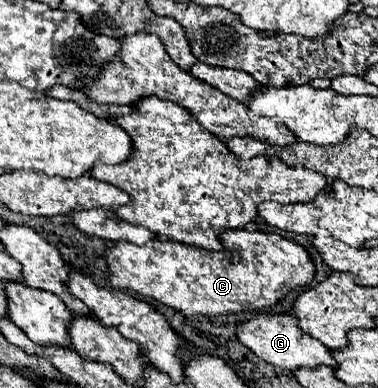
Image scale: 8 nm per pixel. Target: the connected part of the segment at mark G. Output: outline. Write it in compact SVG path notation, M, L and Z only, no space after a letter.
M265 312L253 314L247 322L237 324L235 336L257 358L261 358L273 366L279 366L279 368L295 370L295 368L315 368L319 364L337 366L337 362L333 360L329 350L319 340L313 340L309 334L305 334L297 326L297 318L289 316L289 314L265 314Z

